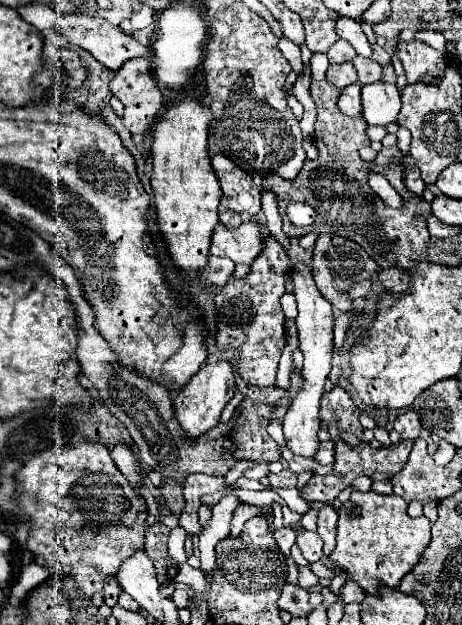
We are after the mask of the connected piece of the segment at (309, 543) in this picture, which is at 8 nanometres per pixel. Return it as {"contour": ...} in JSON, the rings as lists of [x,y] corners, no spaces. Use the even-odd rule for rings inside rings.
{"contour":[[[295,525],[295,527],[291,527],[291,529],[293,529],[295,535],[297,535],[295,545],[301,549],[303,557],[305,557],[309,563],[319,561],[319,557],[321,557],[321,547],[323,547],[321,537],[319,537],[317,533],[313,533],[313,531],[303,529],[301,525]]]}

